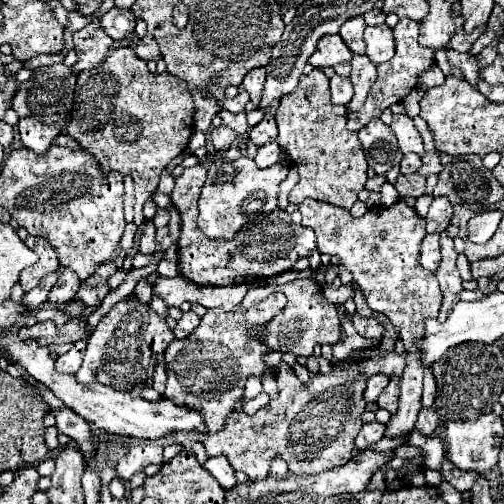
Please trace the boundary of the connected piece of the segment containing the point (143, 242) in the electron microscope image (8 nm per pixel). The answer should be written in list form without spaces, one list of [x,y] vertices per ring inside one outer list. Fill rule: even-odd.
[[[152,219],[146,221],[146,227],[140,237],[140,253],[154,253],[156,247],[156,227],[152,227]]]

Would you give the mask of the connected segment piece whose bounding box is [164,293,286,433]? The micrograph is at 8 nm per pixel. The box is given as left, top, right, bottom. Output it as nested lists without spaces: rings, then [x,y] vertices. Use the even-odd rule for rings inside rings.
[[[272,293],[262,303],[246,311],[222,311],[208,309],[200,319],[198,329],[186,339],[174,339],[166,349],[166,393],[164,397],[172,399],[176,405],[186,405],[200,409],[206,417],[210,433],[218,433],[228,417],[234,411],[234,403],[242,397],[242,389],[248,377],[260,377],[268,367],[262,363],[262,355],[268,353],[264,345],[248,333],[248,327],[268,323],[276,313],[286,305],[286,297]]]

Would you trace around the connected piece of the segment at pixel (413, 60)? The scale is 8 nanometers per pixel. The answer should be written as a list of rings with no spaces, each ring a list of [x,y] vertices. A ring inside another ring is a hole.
[[[406,17],[400,19],[400,23],[394,27],[394,41],[396,41],[396,55],[392,57],[392,61],[382,63],[382,65],[378,67],[378,79],[376,79],[376,83],[372,85],[370,95],[368,95],[366,103],[362,105],[362,109],[348,115],[348,123],[346,123],[346,125],[348,125],[350,131],[362,129],[368,121],[378,119],[384,109],[388,109],[388,107],[394,105],[394,103],[400,103],[400,101],[416,87],[418,75],[436,63],[432,49],[424,49],[424,47],[418,43],[418,23],[416,23],[416,21],[406,19]]]

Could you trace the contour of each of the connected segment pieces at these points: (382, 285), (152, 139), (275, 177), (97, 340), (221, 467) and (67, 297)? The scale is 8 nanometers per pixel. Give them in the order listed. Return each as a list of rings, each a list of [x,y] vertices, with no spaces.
[[[304,199],[298,209],[302,213],[302,225],[312,227],[316,233],[318,251],[340,259],[340,265],[352,273],[356,285],[362,289],[366,305],[372,311],[384,313],[396,325],[400,339],[408,349],[408,365],[400,379],[400,407],[386,429],[388,437],[400,437],[402,433],[412,431],[422,407],[422,375],[426,369],[420,361],[418,347],[422,341],[420,337],[424,335],[424,317],[436,317],[442,303],[442,293],[434,273],[426,271],[418,263],[420,243],[426,235],[424,219],[404,201],[398,201],[392,207],[370,209],[360,219],[352,219],[346,209],[320,203],[316,199]]]
[[[118,47],[98,67],[78,73],[68,135],[96,157],[102,173],[118,171],[134,177],[134,223],[140,227],[146,221],[142,207],[156,191],[160,173],[176,155],[188,149],[194,113],[186,81],[170,73],[150,73],[146,61],[138,59],[130,47]]]
[[[242,155],[236,161],[216,159],[208,165],[208,179],[198,199],[198,227],[208,237],[232,239],[244,223],[254,221],[258,215],[270,213],[278,207],[278,185],[286,179],[286,175],[286,165],[276,163],[272,167],[260,169],[248,155]]]
[[[134,293],[128,295],[126,299],[118,301],[98,323],[98,327],[94,329],[88,347],[86,347],[86,355],[84,355],[84,363],[80,367],[80,371],[76,373],[78,383],[112,383],[118,389],[130,391],[136,383],[136,379],[144,379],[146,371],[152,363],[152,351],[148,349],[146,341],[144,341],[144,329],[148,325],[148,303],[142,303]]]
[[[210,457],[204,463],[204,469],[212,473],[212,477],[216,477],[216,481],[224,487],[224,489],[232,489],[236,485],[236,477],[234,477],[234,469],[230,467],[226,457]]]
[[[60,267],[60,279],[56,283],[56,287],[52,287],[50,291],[50,297],[48,297],[48,303],[54,303],[54,305],[60,305],[60,303],[68,303],[76,297],[76,291],[80,287],[80,279],[76,277],[76,273],[72,273],[70,269],[66,267]]]

